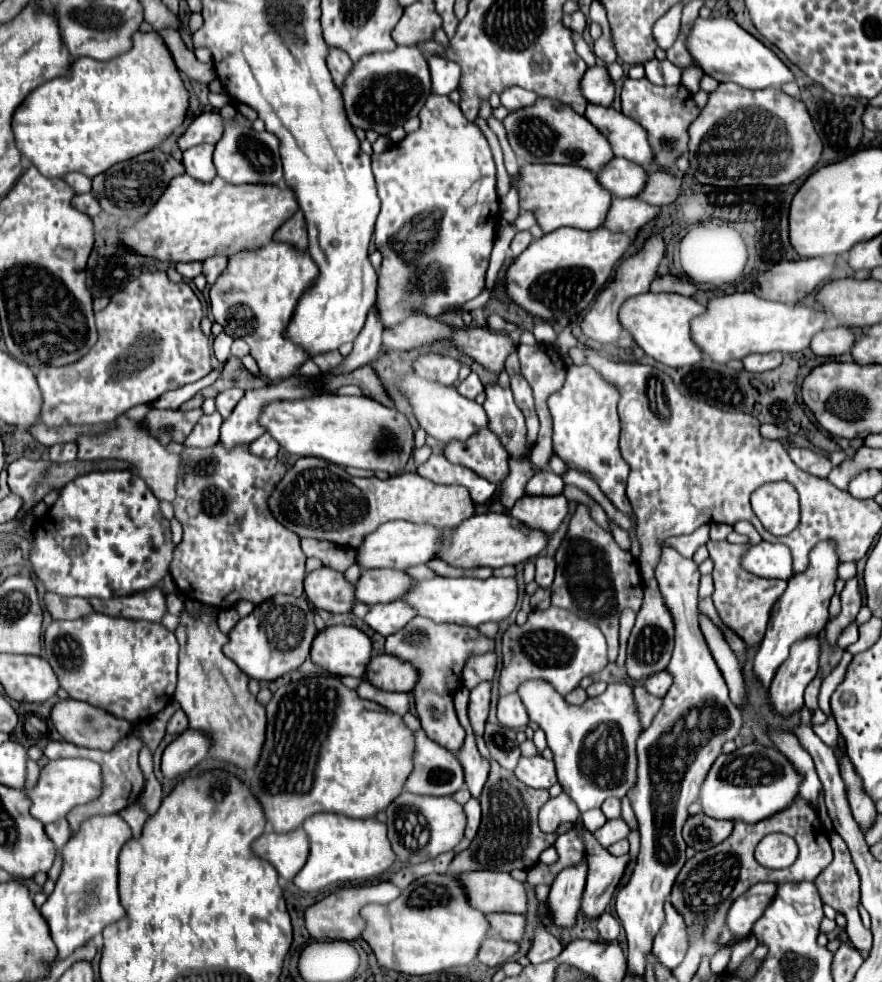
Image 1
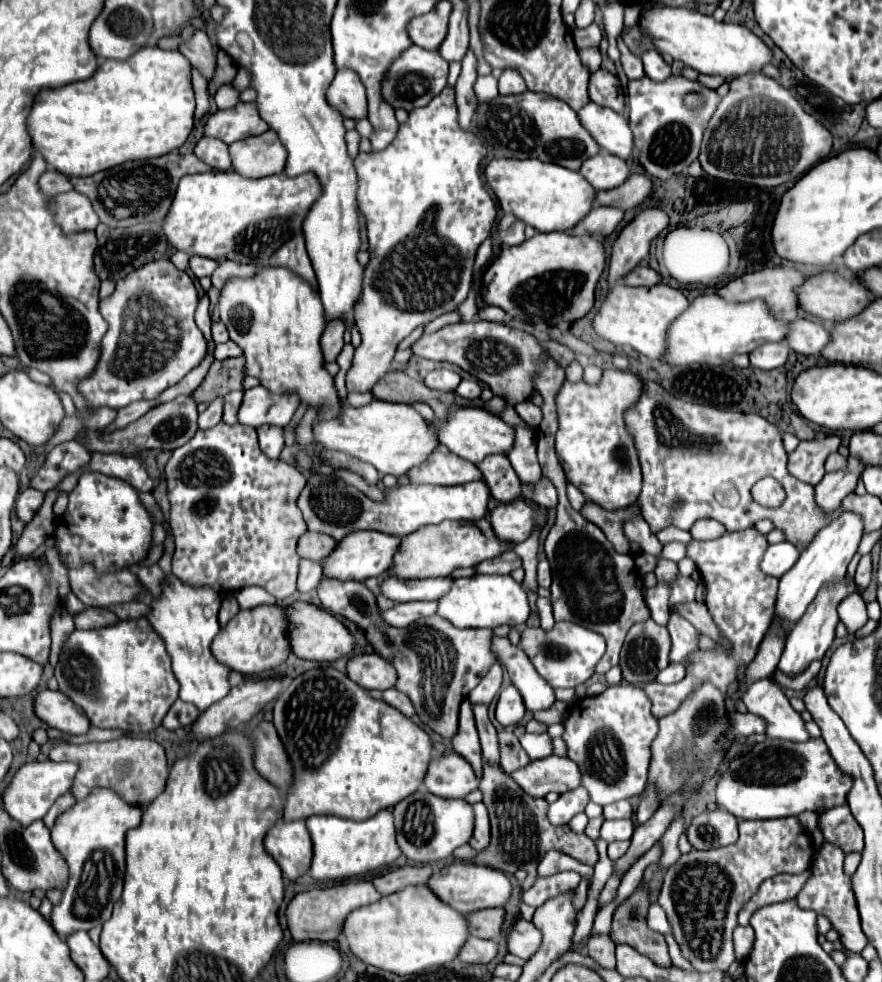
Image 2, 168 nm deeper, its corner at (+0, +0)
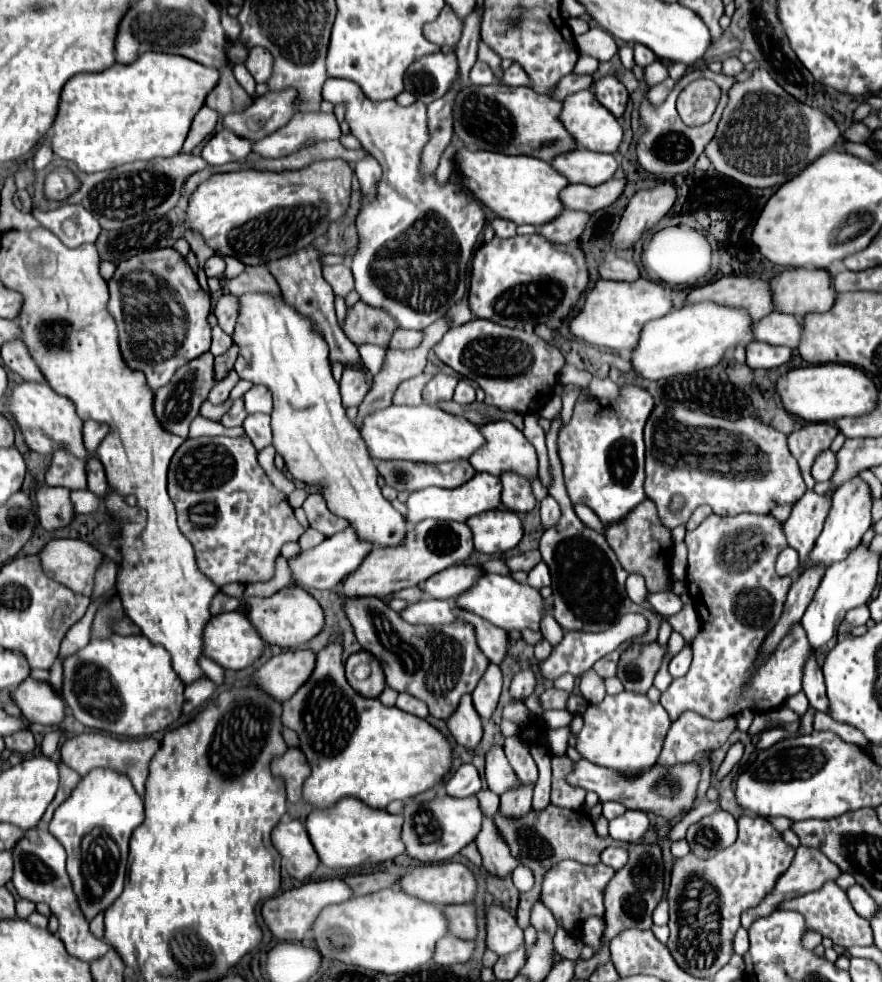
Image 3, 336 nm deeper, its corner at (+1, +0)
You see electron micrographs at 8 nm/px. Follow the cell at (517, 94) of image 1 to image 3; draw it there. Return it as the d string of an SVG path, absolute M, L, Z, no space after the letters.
M513 62L513 64L505 70L503 82L509 84L509 86L529 86L529 84L531 84L531 78L525 74L525 70L523 70L517 62Z

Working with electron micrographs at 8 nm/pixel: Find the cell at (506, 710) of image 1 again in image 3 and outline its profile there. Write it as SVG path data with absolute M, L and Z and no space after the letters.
M521 670L519 674L513 676L513 682L511 682L509 692L511 692L511 696L513 696L515 700L523 700L523 698L527 698L529 694L533 694L535 684L537 684L535 674L533 674L531 670Z

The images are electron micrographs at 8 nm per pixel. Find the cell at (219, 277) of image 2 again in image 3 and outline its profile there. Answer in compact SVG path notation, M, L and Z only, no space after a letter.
M249 266L243 274L229 282L221 282L221 286L231 294L247 294L247 292L261 292L261 294L273 294L279 296L279 284L271 276L271 272L265 266Z

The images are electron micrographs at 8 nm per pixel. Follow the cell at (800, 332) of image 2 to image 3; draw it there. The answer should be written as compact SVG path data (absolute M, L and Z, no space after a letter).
M771 312L767 318L761 318L759 322L753 322L751 326L753 338L759 342L767 342L773 346L789 346L797 348L801 338L801 322L783 312Z

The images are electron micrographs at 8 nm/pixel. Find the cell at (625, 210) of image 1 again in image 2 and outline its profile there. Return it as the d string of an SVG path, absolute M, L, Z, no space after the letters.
M594 206L594 210L590 210L588 218L584 218L584 222L580 222L580 226L572 228L572 234L592 234L592 236L604 240L620 226L622 220L624 220L624 210L614 208L614 206Z

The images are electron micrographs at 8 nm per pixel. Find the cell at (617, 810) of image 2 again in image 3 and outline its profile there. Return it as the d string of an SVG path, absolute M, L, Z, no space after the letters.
M603 802L603 816L607 820L613 820L615 816L621 816L625 810L627 808L623 804L619 804L619 802Z

